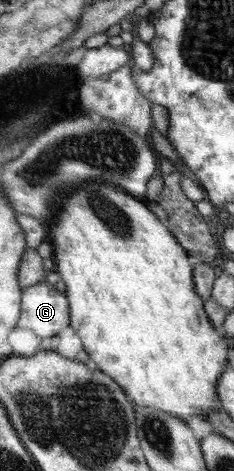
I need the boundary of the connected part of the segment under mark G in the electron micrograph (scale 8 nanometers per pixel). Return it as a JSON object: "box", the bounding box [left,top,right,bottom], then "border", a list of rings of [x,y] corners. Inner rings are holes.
{"box":[17,280,70,339],"border":[[[45,280],[36,285],[22,288],[21,309],[23,312],[17,321],[17,327],[32,330],[42,339],[54,337],[60,329],[70,325],[69,298],[66,297],[65,292],[59,291]]]}

